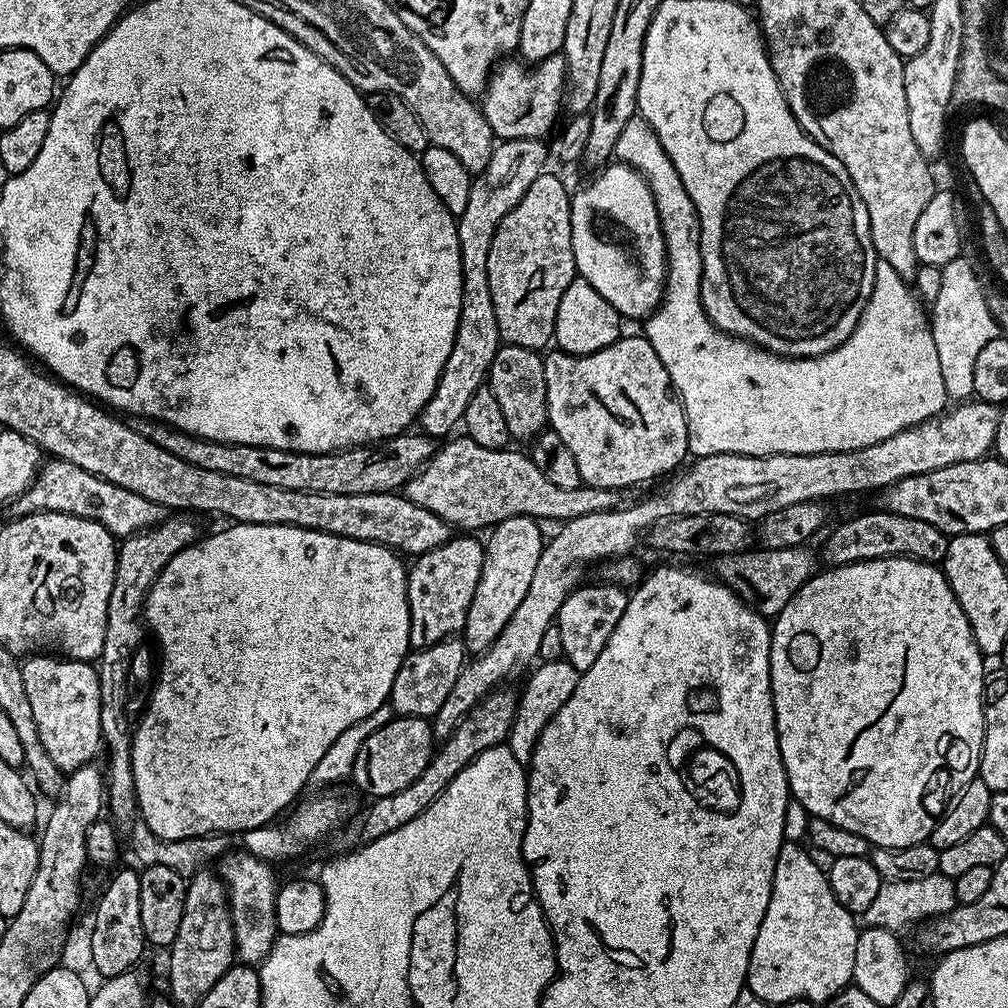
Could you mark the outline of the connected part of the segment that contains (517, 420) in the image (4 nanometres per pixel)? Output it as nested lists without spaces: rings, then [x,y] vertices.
[[[504,344],[494,354],[494,362],[488,371],[486,386],[498,398],[502,418],[506,418],[508,435],[513,441],[531,441],[545,431],[548,424],[546,406],[546,370],[544,356],[535,348]]]

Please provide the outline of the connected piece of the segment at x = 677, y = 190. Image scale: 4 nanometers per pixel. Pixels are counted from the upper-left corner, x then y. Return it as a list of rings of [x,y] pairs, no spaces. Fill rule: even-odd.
[[[638,114],[630,118],[630,122],[626,122],[626,127],[622,129],[622,135],[618,137],[616,143],[616,151],[614,153],[615,159],[621,164],[627,164],[629,168],[636,169],[645,180],[648,181],[650,190],[656,195],[656,209],[658,210],[658,218],[660,219],[660,225],[662,226],[662,234],[664,235],[664,253],[668,256],[668,275],[664,277],[664,299],[661,300],[660,305],[656,307],[655,312],[651,316],[647,317],[642,324],[642,335],[648,339],[650,346],[654,346],[654,354],[658,354],[658,358],[662,358],[662,366],[666,366],[666,374],[672,379],[672,387],[675,395],[678,397],[680,405],[684,407],[684,417],[688,423],[688,451],[693,457],[697,456],[708,456],[712,452],[733,452],[734,454],[746,454],[747,456],[773,456],[774,454],[822,454],[823,452],[849,452],[850,450],[858,450],[859,448],[865,448],[866,446],[874,446],[878,442],[882,442],[886,438],[890,438],[894,434],[898,434],[904,428],[912,428],[915,424],[920,424],[923,420],[931,420],[939,417],[941,413],[949,407],[950,399],[946,392],[945,383],[942,382],[942,371],[938,362],[938,349],[935,346],[934,334],[932,333],[932,326],[930,323],[929,313],[926,311],[925,305],[921,303],[919,299],[914,295],[913,289],[907,288],[905,277],[898,274],[898,270],[894,270],[894,266],[890,266],[890,262],[886,262],[882,259],[876,261],[876,274],[874,278],[874,290],[872,291],[872,297],[868,300],[866,310],[862,310],[862,318],[858,322],[858,326],[854,326],[854,334],[850,334],[850,338],[846,338],[846,342],[842,342],[842,346],[838,346],[834,350],[830,350],[826,354],[821,356],[780,356],[777,352],[767,352],[765,348],[759,348],[758,345],[750,343],[748,340],[743,340],[741,336],[731,336],[729,332],[724,332],[720,328],[716,328],[710,322],[710,318],[706,314],[706,310],[702,302],[700,301],[700,283],[702,282],[702,254],[700,253],[700,219],[698,214],[694,210],[694,202],[690,202],[690,194],[687,193],[687,188],[682,184],[682,178],[678,176],[678,170],[674,168],[674,162],[670,162],[670,158],[666,154],[666,150],[662,150],[662,146],[658,142],[658,138],[654,134],[654,130],[645,122]]]

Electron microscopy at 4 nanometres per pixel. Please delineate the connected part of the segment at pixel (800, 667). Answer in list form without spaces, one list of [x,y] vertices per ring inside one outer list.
[[[884,556],[880,560],[861,560],[858,564],[842,564],[832,566],[827,569],[829,572],[821,571],[813,575],[811,580],[807,580],[795,594],[790,598],[790,602],[784,607],[779,616],[775,617],[771,625],[772,649],[770,650],[770,678],[772,679],[772,705],[776,715],[776,737],[780,743],[780,757],[784,763],[784,769],[788,775],[788,790],[798,802],[805,807],[805,810],[815,819],[825,820],[839,828],[850,830],[862,838],[868,840],[869,845],[877,848],[905,848],[915,844],[923,844],[931,837],[937,817],[928,813],[928,808],[924,805],[924,799],[931,792],[937,792],[944,799],[944,802],[951,801],[956,793],[961,792],[969,782],[977,779],[980,771],[980,752],[984,749],[984,678],[986,675],[986,657],[980,651],[976,640],[972,636],[972,627],[954,594],[954,590],[949,586],[948,580],[944,576],[943,567],[928,564],[925,560],[914,560],[911,556]]]

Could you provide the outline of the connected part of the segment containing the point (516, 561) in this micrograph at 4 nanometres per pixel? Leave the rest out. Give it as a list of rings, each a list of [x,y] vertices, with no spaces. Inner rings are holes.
[[[511,516],[487,533],[482,574],[478,578],[462,633],[464,647],[469,653],[485,652],[498,634],[502,634],[506,622],[510,622],[510,614],[518,610],[522,598],[526,598],[526,590],[530,590],[530,581],[534,579],[534,570],[546,543],[546,536],[540,533],[539,527],[541,525],[533,517]]]

